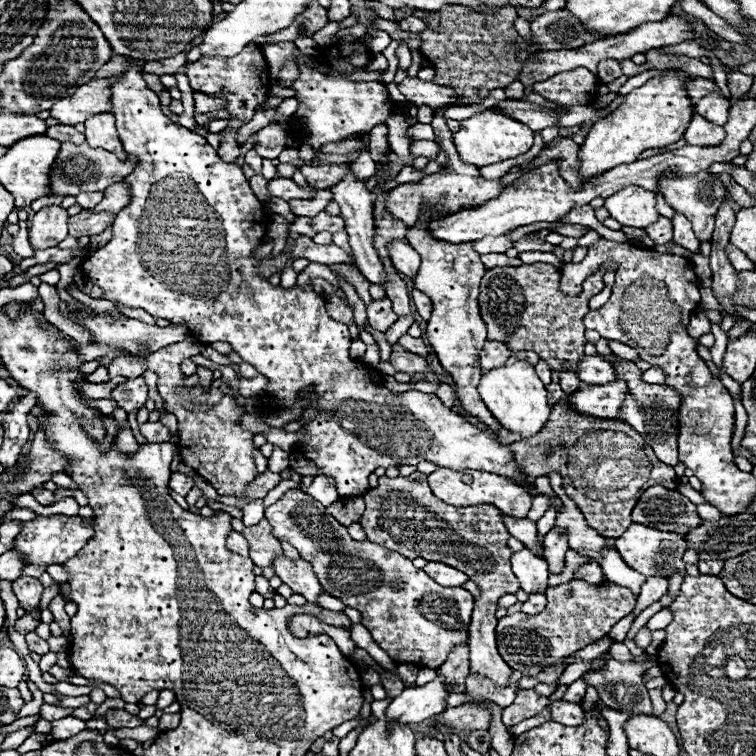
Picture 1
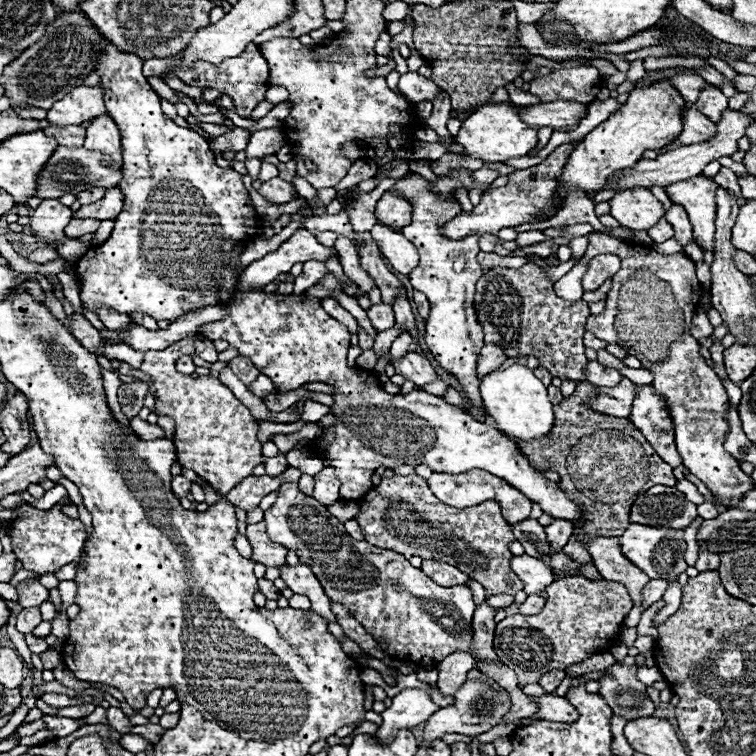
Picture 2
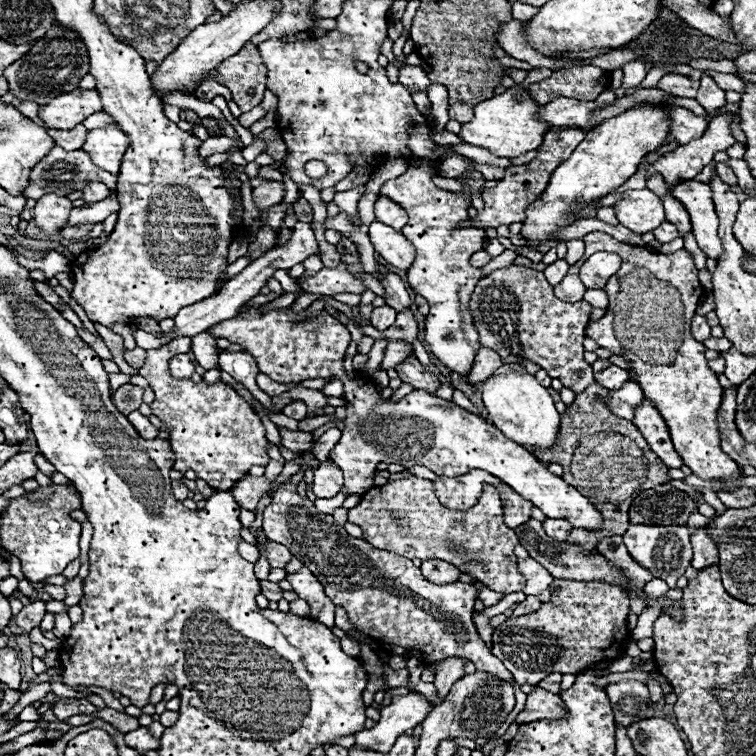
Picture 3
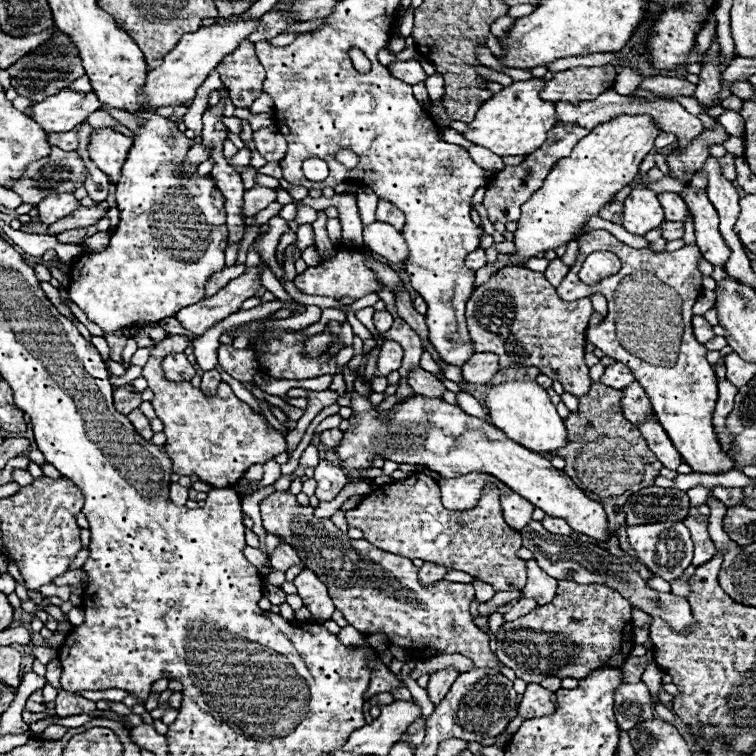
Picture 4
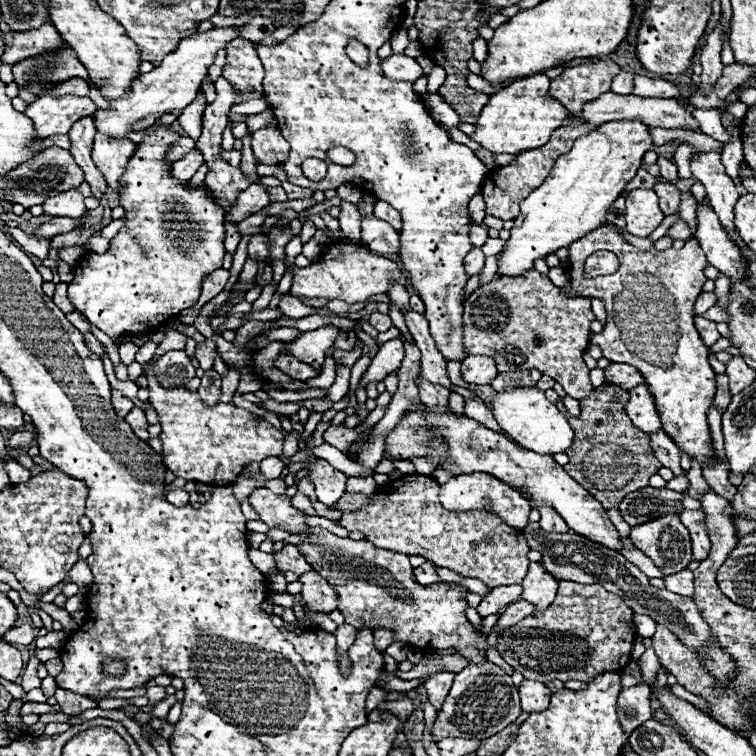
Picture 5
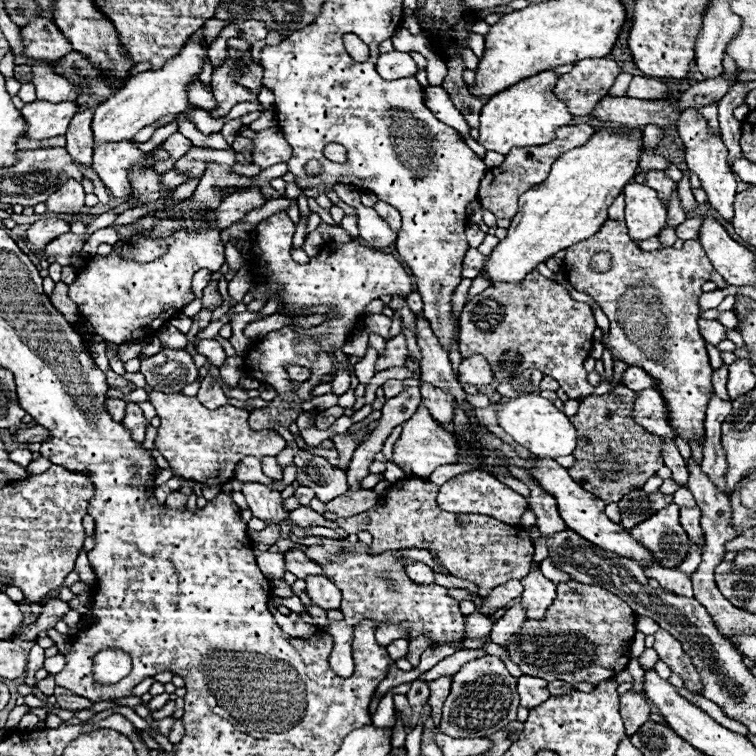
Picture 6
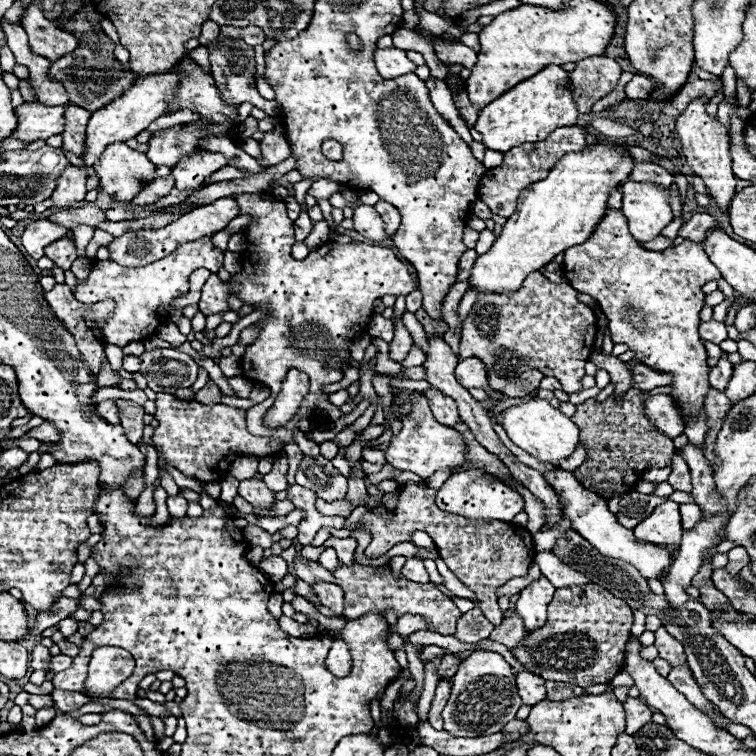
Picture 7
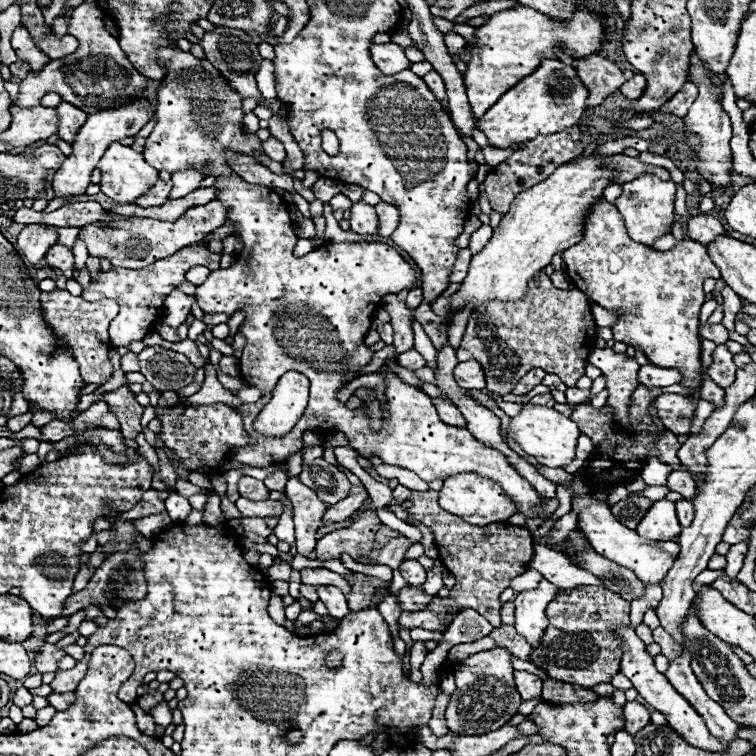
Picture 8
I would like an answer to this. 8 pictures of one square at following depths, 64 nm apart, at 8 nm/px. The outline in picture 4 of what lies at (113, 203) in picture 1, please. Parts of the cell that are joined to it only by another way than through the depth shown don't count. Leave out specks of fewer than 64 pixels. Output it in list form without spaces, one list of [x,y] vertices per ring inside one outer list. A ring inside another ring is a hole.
[[[100,204],[94,206],[94,208],[82,206],[82,208],[78,208],[78,212],[66,216],[66,218],[60,218],[60,220],[56,220],[54,224],[50,224],[50,226],[48,226],[48,234],[56,236],[56,234],[60,234],[60,232],[64,232],[64,230],[74,230],[74,228],[92,226],[92,224],[96,224],[106,212],[108,212],[108,208],[104,208],[104,206],[100,206]]]

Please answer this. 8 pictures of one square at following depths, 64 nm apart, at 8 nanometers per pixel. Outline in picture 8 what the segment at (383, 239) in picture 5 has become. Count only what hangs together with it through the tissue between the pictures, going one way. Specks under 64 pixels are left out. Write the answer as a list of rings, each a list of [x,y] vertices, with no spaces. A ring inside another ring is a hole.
[[[358,200],[358,202],[352,202],[350,212],[352,212],[352,218],[350,218],[352,232],[358,232],[358,234],[372,234],[372,236],[376,234],[378,218],[376,218],[374,206],[366,204],[364,200]]]

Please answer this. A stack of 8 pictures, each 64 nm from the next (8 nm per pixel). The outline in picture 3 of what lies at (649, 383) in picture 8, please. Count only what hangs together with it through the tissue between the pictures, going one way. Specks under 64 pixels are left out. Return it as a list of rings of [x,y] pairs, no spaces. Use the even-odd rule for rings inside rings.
[[[610,366],[610,368],[602,370],[602,372],[598,372],[598,374],[594,376],[594,380],[596,380],[598,384],[602,384],[604,388],[608,388],[608,390],[618,390],[618,388],[622,388],[624,382],[630,380],[630,374],[628,374],[628,370],[624,370],[624,368]]]

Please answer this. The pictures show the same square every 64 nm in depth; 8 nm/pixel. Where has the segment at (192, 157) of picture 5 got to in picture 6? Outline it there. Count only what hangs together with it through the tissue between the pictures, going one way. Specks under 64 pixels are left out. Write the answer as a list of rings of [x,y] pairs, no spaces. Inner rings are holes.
[[[168,170],[166,174],[160,176],[160,182],[170,190],[170,188],[176,188],[176,186],[182,184],[182,176],[178,176],[176,170]]]

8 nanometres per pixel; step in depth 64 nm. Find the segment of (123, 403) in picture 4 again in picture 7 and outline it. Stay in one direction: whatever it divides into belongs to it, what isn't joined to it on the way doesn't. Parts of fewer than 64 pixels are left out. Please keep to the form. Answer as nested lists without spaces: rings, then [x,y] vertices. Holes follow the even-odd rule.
[[[104,400],[104,402],[96,404],[96,416],[104,418],[108,424],[118,424],[118,410],[112,400]]]

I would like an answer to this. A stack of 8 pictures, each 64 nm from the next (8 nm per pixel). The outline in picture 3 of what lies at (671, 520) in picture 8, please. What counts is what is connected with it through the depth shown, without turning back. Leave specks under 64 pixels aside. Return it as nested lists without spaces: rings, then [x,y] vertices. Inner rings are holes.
[[[630,524],[630,528],[626,530],[626,534],[622,538],[624,538],[624,544],[626,544],[630,556],[634,556],[634,560],[638,560],[638,564],[642,564],[646,570],[650,570],[650,574],[654,578],[666,580],[670,588],[676,586],[676,580],[684,574],[684,570],[692,562],[692,544],[690,544],[688,526]]]

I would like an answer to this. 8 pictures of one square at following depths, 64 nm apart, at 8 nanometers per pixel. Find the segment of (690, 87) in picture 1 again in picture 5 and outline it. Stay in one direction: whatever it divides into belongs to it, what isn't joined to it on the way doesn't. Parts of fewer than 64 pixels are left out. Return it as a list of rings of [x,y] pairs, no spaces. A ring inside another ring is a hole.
[[[634,76],[634,88],[632,88],[634,96],[644,96],[644,98],[676,98],[680,94],[678,86],[668,82],[668,80],[660,80],[660,78],[646,78],[646,76]]]

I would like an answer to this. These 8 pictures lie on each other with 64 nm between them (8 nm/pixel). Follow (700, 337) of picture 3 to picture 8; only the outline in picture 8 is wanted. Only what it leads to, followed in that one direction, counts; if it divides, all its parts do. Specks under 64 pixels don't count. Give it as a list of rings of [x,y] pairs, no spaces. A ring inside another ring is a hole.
[[[714,324],[714,326],[702,326],[700,328],[700,336],[704,340],[712,340],[714,344],[724,344],[730,340],[728,330],[722,324]]]

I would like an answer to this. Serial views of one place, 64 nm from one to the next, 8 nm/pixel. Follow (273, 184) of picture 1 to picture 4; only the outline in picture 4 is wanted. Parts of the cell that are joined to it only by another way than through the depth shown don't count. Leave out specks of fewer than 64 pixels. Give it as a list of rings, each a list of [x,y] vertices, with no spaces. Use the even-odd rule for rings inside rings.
[[[252,186],[250,190],[244,192],[244,200],[242,200],[242,218],[254,216],[260,210],[264,210],[270,202],[276,200],[276,190],[274,188],[266,188],[266,186]]]

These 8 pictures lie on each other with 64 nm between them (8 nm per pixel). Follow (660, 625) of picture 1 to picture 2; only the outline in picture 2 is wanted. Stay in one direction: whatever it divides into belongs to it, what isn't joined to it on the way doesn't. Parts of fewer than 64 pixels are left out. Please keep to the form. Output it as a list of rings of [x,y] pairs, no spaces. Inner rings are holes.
[[[674,579],[672,583],[670,583],[670,586],[668,586],[668,590],[664,592],[664,596],[662,596],[662,600],[664,600],[664,607],[654,617],[653,624],[655,627],[666,620],[670,614],[674,614],[674,612],[678,610],[681,598],[682,589],[678,586],[677,579]]]

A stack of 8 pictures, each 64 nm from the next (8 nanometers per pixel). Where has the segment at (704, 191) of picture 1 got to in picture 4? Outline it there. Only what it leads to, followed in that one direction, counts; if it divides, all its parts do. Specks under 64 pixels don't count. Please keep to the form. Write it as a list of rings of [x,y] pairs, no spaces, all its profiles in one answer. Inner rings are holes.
[[[690,186],[680,192],[688,210],[694,216],[696,226],[696,244],[702,250],[702,256],[718,268],[724,268],[730,258],[730,248],[726,246],[720,230],[718,230],[718,214],[710,204],[706,192],[694,192]]]

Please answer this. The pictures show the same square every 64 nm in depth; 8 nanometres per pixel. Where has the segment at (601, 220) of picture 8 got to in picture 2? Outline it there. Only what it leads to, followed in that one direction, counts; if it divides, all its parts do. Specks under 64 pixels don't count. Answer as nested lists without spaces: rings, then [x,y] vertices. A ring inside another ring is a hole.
[[[592,232],[588,234],[586,254],[554,284],[554,292],[564,300],[580,300],[584,292],[582,274],[586,272],[592,256],[600,252],[620,256],[622,266],[612,276],[604,314],[598,314],[598,318],[592,316],[592,320],[586,322],[586,332],[592,332],[606,344],[626,348],[632,352],[630,356],[636,356],[642,362],[642,368],[654,374],[650,386],[666,400],[666,408],[674,424],[676,448],[684,466],[710,488],[720,506],[730,508],[732,502],[754,488],[754,482],[740,470],[738,460],[722,448],[728,432],[728,396],[722,380],[706,364],[704,356],[700,356],[698,340],[690,336],[690,322],[698,310],[702,292],[696,278],[696,264],[684,252],[664,256],[650,248],[628,244],[602,232]]]

